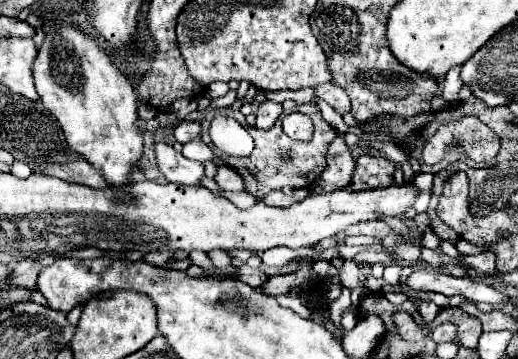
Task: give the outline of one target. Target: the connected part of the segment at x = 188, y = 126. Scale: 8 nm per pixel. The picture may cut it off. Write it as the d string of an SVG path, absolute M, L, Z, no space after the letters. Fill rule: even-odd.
M181 121L181 123L175 127L173 135L175 135L175 139L177 139L179 143L187 143L187 141L191 141L193 137L199 137L199 131L201 131L201 123L199 123L199 121Z

